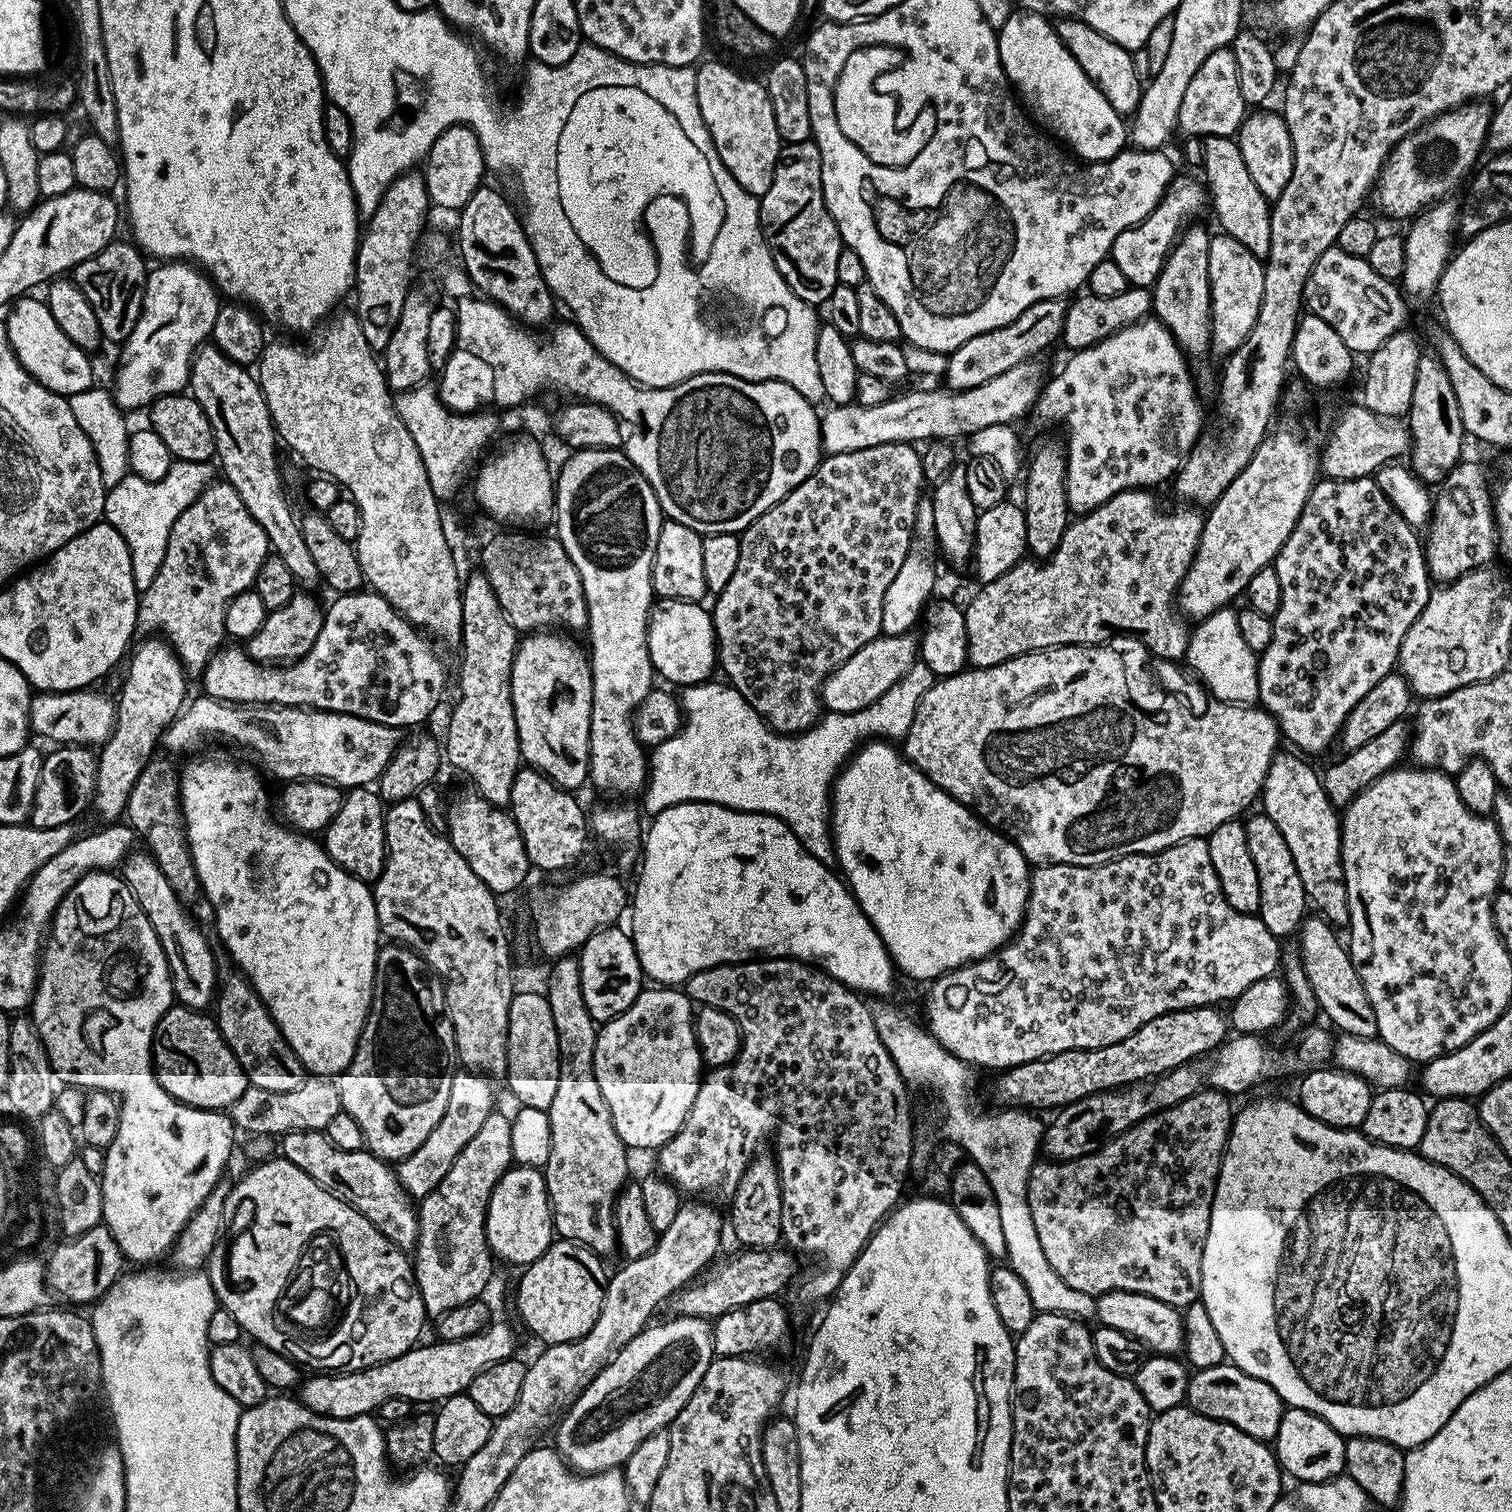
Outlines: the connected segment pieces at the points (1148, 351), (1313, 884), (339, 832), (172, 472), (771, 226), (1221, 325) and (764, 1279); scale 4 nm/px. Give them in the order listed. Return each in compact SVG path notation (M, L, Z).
M1145 318L1110 334L1102 342L1098 342L1089 348L1082 348L1071 353L1072 356L1064 364L1064 369L1053 378L1052 381L1043 385L1042 391L1034 405L1034 416L1037 416L1044 424L1052 424L1055 420L1061 420L1064 428L1068 431L1066 439L1066 451L1068 453L1068 510L1072 514L1093 512L1102 502L1110 502L1114 494L1122 494L1131 488L1155 489L1155 484L1163 480L1171 481L1180 471L1180 465L1184 463L1188 452L1202 435L1200 423L1204 420L1204 412L1200 409L1200 396L1196 393L1196 384L1192 381L1192 372L1188 369L1189 361L1179 344L1170 334L1168 327L1155 318Z
M1284 750L1277 751L1276 757L1270 762L1270 770L1266 770L1266 778L1264 779L1264 786L1262 789L1262 804L1264 800L1264 808L1262 808L1263 815L1270 818L1270 822L1274 822L1274 826L1278 826L1278 830L1282 830L1282 838L1286 838L1286 847L1289 848L1290 854L1294 857L1294 866L1298 866L1298 878L1302 878L1302 886L1304 887L1304 895L1310 901L1317 913L1323 916L1329 924L1335 926L1337 929L1344 930L1348 928L1348 919L1350 918L1350 910L1348 909L1348 895L1346 894L1346 882L1344 881L1344 867L1340 865L1340 821L1341 817L1338 815L1337 809L1328 801L1328 795L1324 789L1324 782L1319 771L1315 772L1304 759L1301 758L1295 751L1284 752Z
M368 786L353 788L343 797L341 809L322 832L322 843L329 858L339 868L345 868L352 876L365 882L374 882L384 873L384 859L388 856L385 811L386 804L379 791Z
M176 460L170 470L166 470L166 478L158 482L146 482L127 474L117 485L107 489L103 519L112 524L118 534L122 534L130 550L130 566L137 593L144 592L150 582L154 582L154 574L158 574L158 566L162 566L166 542L174 522L178 522L178 514L189 508L204 493L204 489L213 483L212 468L209 462Z
M813 139L797 144L784 144L780 153L780 161L774 170L774 182L770 182L770 190L759 197L760 226L764 229L764 241L772 252L774 262L782 274L782 278L802 298L802 302L813 306L827 305L830 294L838 282L838 254L842 247L840 231L830 218L828 207L824 201L822 186L822 166L820 151Z
M1223 234L1212 236L1210 242L1210 294L1212 295L1212 348L1221 354L1232 352L1242 342L1246 342L1246 334L1254 330L1254 322L1258 318L1258 306L1262 306L1262 282L1264 266L1261 257L1250 254L1242 242Z
M740 1250L737 1256L732 1256L729 1260L722 1261L723 1259L721 1259L703 1279L689 1284L686 1288L681 1288L672 1297L670 1301L671 1315L673 1317L693 1316L711 1321L738 1306L746 1306L750 1302L758 1302L762 1298L779 1297L781 1295L779 1292L796 1276L796 1260L791 1256L793 1253L780 1251Z

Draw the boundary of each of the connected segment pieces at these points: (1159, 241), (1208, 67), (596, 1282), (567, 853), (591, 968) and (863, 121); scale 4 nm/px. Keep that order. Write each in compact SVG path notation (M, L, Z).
M1176 182L1169 184L1158 206L1150 210L1146 219L1122 230L1122 234L1114 238L1110 259L1118 262L1122 274L1126 274L1129 285L1133 288L1151 289L1172 245L1176 243L1182 229L1189 223L1188 215L1196 216L1203 208L1206 208L1206 188L1203 183L1197 182L1190 185L1184 192L1184 200L1180 200L1178 184Z
M1231 47L1219 48L1198 66L1198 74L1190 78L1190 86L1186 86L1186 94L1182 97L1182 110L1178 110L1178 128L1185 137L1190 136L1231 136L1235 137L1240 130L1240 123L1244 121L1246 105L1242 98L1242 90L1238 90L1238 66L1234 62Z
M557 1239L532 1264L523 1269L520 1285L516 1288L516 1308L524 1319L524 1324L545 1345L565 1344L582 1338L594 1326L598 1310L602 1310L602 1298L606 1287L605 1261L589 1248L573 1244L571 1240Z
M531 766L521 767L510 788L507 807L524 839L529 865L544 872L560 872L568 868L584 852L584 843L590 840L590 820L586 808L575 800L573 793L559 788L554 781Z
M620 926L603 928L592 935L578 950L580 973L582 974L582 998L586 998L586 1010L592 1019L607 1022L618 1018L642 990L646 977L640 963L631 935Z
M869 46L868 51L855 52L847 61L847 68L843 68L838 88L833 92L834 117L838 120L843 137L848 138L854 152L860 152L870 164L906 162L926 142L934 126L934 102L928 102L918 110L918 126L912 128L912 132L896 132L894 117L898 114L898 108L902 112L902 100L898 98L898 94L888 96L888 90L880 90L880 72L894 68L900 60L902 54L892 51L892 47Z

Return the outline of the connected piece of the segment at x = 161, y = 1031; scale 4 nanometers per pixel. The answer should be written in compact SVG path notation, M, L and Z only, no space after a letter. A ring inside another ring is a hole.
M173 1006L158 1022L156 1037L152 1039L152 1066L156 1069L156 1080L166 1094L197 1110L231 1109L232 1104L238 1102L238 1098L242 1098L243 1092L249 1088L248 1076L238 1058L234 1058L230 1046L226 1046L215 1019L195 1008Z

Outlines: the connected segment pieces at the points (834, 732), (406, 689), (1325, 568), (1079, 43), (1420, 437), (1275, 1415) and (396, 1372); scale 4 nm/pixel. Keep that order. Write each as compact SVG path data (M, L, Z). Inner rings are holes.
M917 662L906 670L906 674L902 674L902 678L898 678L898 682L894 682L894 686L890 686L890 690L886 690L876 702L870 702L870 706L866 706L864 710L854 710L850 714L825 711L811 728L795 735L781 735L769 727L767 721L755 712L754 706L750 706L750 702L746 702L746 698L742 698L742 694L738 694L738 690L727 682L719 682L720 684L705 682L685 687L683 689L684 696L682 692L682 727L680 732L674 734L674 738L662 742L657 748L651 749L648 782L642 792L642 797L644 796L643 811L648 814L655 814L667 808L673 808L675 804L688 804L692 800L700 800L703 804L721 804L727 808L737 808L740 812L761 812L763 816L773 816L785 824L798 838L798 842L802 842L805 850L814 854L814 858L825 862L831 861L834 856L834 849L830 827L830 797L832 785L835 784L836 777L840 775L840 769L856 755L856 749L867 744L868 741L877 738L902 738L905 736L910 730L910 722L914 722L914 710L918 710L918 702L922 702L922 694L926 694L926 690L930 690L933 682L932 671L923 662Z
M361 590L337 595L335 599L332 605L327 605L322 630L314 646L310 646L303 658L293 660L287 666L262 664L250 658L250 654L240 646L217 648L202 673L203 695L222 700L225 704L341 712L401 730L407 730L411 724L422 723L439 706L440 695L444 692L444 664L432 649L433 641L376 592Z
M1363 476L1353 480L1321 479L1312 485L1312 493L1309 494L1304 504L1302 514L1286 542L1281 546L1280 552L1274 561L1274 567L1278 574L1278 586L1282 586L1282 602L1278 610L1272 615L1272 637L1270 646L1266 646L1264 652L1259 653L1256 665L1258 666L1258 690L1260 691L1259 703L1264 711L1268 712L1276 720L1285 741L1289 740L1301 753L1320 752L1328 748L1339 737L1340 727L1346 722L1350 710L1362 702L1362 697L1376 685L1382 682L1382 678L1393 675L1400 658L1400 647L1418 614L1426 606L1430 595L1430 577L1428 575L1428 563L1424 561L1424 546L1421 537L1416 537L1417 529L1408 524L1398 509L1384 496L1375 479L1372 476Z
M1060 18L1055 21L1054 27L1056 33L1062 38L1066 50L1074 54L1074 62L1078 62L1078 66L1082 66L1090 82L1094 82L1094 86L1102 90L1106 102L1110 102L1110 106L1114 106L1114 110L1120 116L1131 117L1140 105L1142 91L1142 79L1135 72L1133 53L1127 48L1118 46L1118 42L1106 38L1106 34L1086 26L1086 22L1081 20Z
M1436 354L1421 355L1418 374L1414 378L1414 398L1410 398L1410 410L1406 417L1408 432L1412 435L1410 467L1425 486L1439 485L1448 471L1461 463L1460 451L1464 448L1466 433L1459 414L1458 401L1450 377Z
M1231 1362L1193 1371L1188 1378L1186 1404L1198 1414L1238 1426L1238 1430L1265 1442L1275 1441L1286 1407L1279 1394L1266 1382L1246 1374Z
M489 1323L488 1327L470 1338L440 1340L436 1344L421 1343L406 1354L398 1354L398 1358L372 1364L360 1372L309 1375L309 1380L307 1377L299 1385L298 1399L310 1411L339 1420L375 1413L382 1402L390 1398L406 1398L416 1406L428 1406L431 1400L449 1400L452 1396L467 1393L470 1382L474 1382L482 1370L513 1359L516 1336L508 1325L496 1323Z

